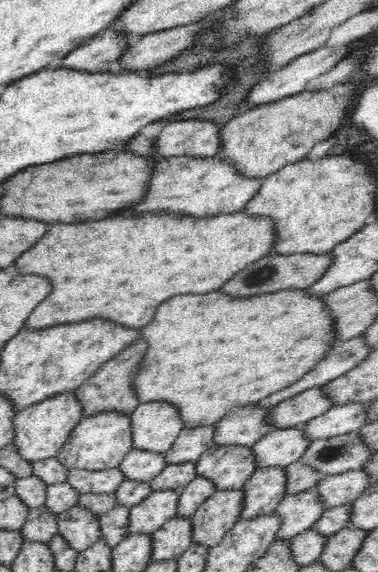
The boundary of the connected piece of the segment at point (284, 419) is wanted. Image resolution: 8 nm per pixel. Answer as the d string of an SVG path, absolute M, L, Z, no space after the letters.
M322 386L312 387L271 408L267 422L273 426L273 429L299 427L323 415L325 411L331 409L331 406L333 402Z

